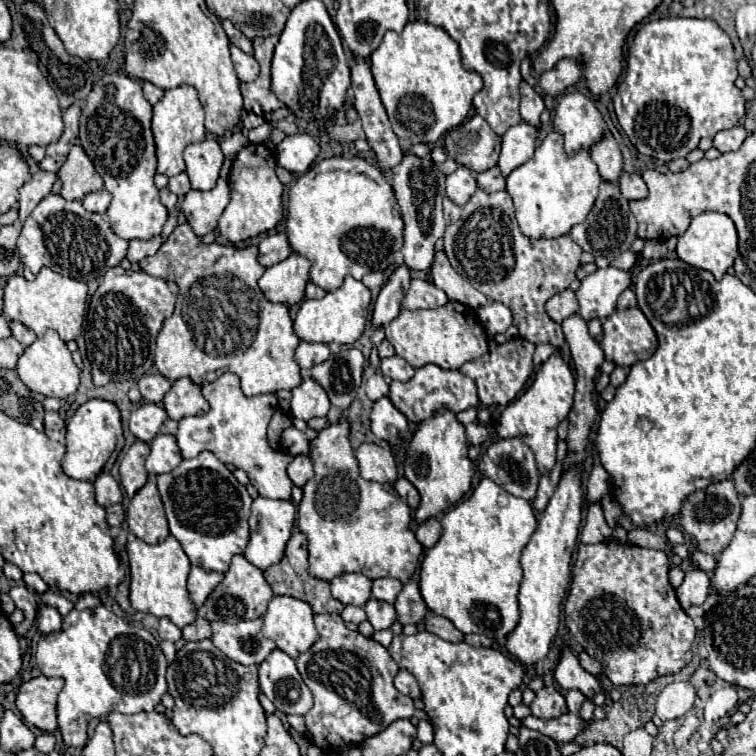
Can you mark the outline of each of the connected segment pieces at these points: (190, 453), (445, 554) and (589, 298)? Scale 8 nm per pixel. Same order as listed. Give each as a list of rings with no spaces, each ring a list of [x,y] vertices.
[[[224,372],[216,382],[202,384],[202,394],[210,404],[210,412],[204,416],[190,416],[178,422],[176,440],[182,452],[182,458],[194,458],[200,452],[208,450],[224,464],[234,464],[244,470],[250,478],[250,484],[260,492],[262,498],[288,500],[292,490],[292,480],[286,474],[286,466],[292,456],[280,450],[272,450],[266,440],[266,428],[272,414],[278,408],[274,394],[244,396],[240,390],[240,380],[232,372]]]
[[[482,478],[470,498],[454,506],[444,514],[442,536],[440,540],[424,552],[424,560],[420,564],[420,594],[426,606],[448,620],[464,634],[484,634],[496,642],[504,642],[506,636],[514,630],[520,618],[518,610],[518,588],[522,582],[522,566],[520,554],[528,544],[530,536],[536,530],[536,518],[530,502],[512,496],[502,486],[494,484],[490,478]]]
[[[598,268],[594,274],[582,280],[582,286],[576,290],[580,302],[578,314],[584,320],[608,318],[616,310],[618,296],[630,286],[630,274],[618,268]]]

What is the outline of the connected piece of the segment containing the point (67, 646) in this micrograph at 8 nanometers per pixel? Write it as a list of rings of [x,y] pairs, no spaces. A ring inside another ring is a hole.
[[[106,606],[88,608],[88,610],[76,610],[76,608],[70,610],[70,614],[64,616],[64,624],[62,624],[62,628],[60,628],[58,632],[52,632],[52,634],[46,634],[46,636],[40,638],[38,648],[36,648],[36,664],[38,664],[40,672],[42,672],[46,678],[56,678],[56,676],[60,676],[60,678],[66,680],[62,692],[58,694],[58,728],[60,728],[60,734],[62,734],[64,744],[66,744],[66,746],[72,746],[72,748],[84,748],[84,746],[86,746],[86,742],[88,742],[86,730],[88,730],[90,720],[108,716],[110,712],[122,712],[122,714],[136,714],[136,712],[142,712],[142,710],[150,712],[150,710],[154,710],[154,706],[156,706],[156,704],[162,700],[162,696],[166,694],[166,668],[168,668],[168,662],[166,662],[166,658],[164,658],[164,654],[162,654],[162,650],[160,650],[160,646],[158,646],[158,640],[156,640],[148,630],[130,626],[124,618],[118,618],[118,616],[116,616],[110,608],[106,608]]]

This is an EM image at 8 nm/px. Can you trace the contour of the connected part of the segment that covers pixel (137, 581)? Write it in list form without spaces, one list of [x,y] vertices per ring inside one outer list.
[[[168,536],[162,544],[146,544],[138,538],[130,540],[126,544],[128,560],[130,560],[130,604],[138,612],[154,614],[156,618],[170,618],[178,628],[184,628],[186,624],[192,624],[196,620],[196,606],[192,604],[188,590],[186,590],[186,578],[190,572],[190,560],[184,554],[180,542],[172,536]]]

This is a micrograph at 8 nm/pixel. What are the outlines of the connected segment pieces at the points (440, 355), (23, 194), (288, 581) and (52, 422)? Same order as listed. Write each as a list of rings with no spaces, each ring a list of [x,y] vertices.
[[[454,300],[440,308],[428,310],[402,308],[400,314],[390,322],[390,328],[386,326],[386,338],[396,348],[396,354],[414,368],[436,364],[444,370],[456,370],[464,362],[476,360],[488,352],[488,336],[482,324],[478,324],[478,316],[474,316],[472,308]]]
[[[38,170],[20,188],[20,222],[24,222],[26,216],[38,206],[38,202],[50,194],[52,184],[56,182],[56,178],[58,176],[54,172],[42,172],[42,170]]]
[[[294,530],[288,544],[286,544],[286,554],[284,558],[276,564],[276,566],[270,566],[266,572],[264,572],[264,578],[266,582],[272,586],[272,592],[274,594],[284,594],[284,596],[292,596],[292,598],[298,598],[298,600],[306,600],[310,606],[312,606],[312,612],[314,614],[340,614],[342,612],[342,604],[332,598],[330,594],[330,584],[324,582],[324,580],[316,580],[308,574],[308,550],[306,550],[306,536],[300,532],[300,530]]]
[[[46,412],[44,428],[46,428],[46,432],[56,432],[58,434],[64,428],[64,420],[60,418],[58,412]]]

